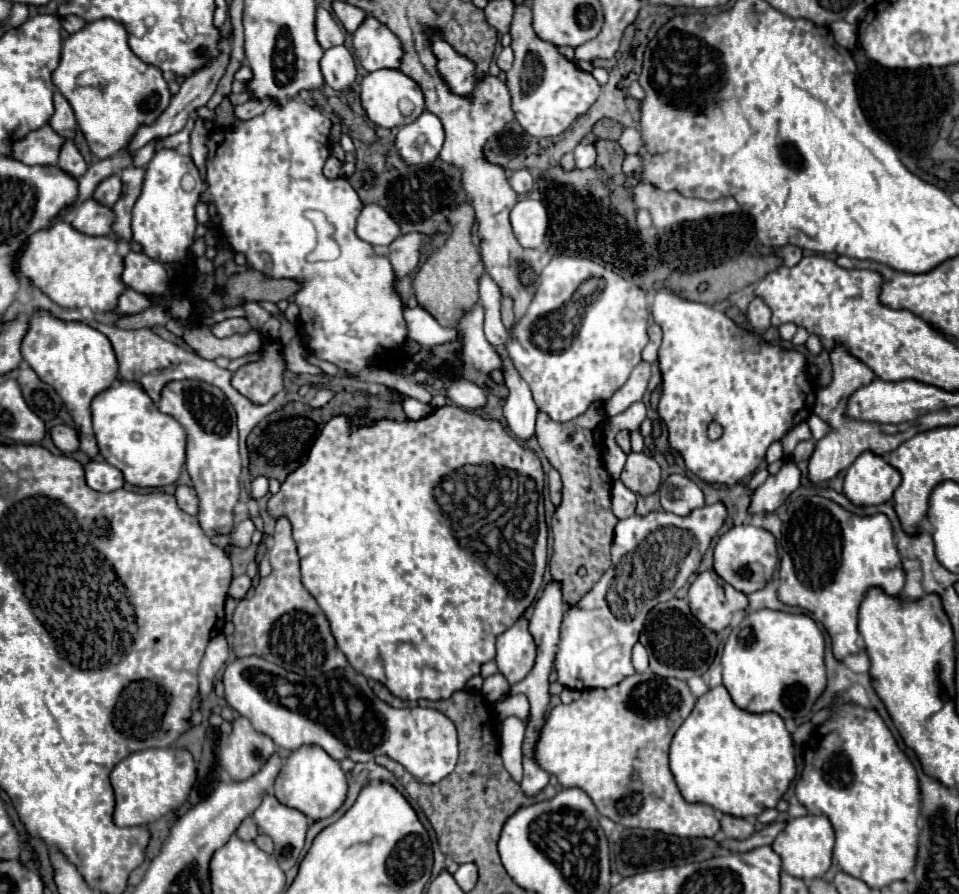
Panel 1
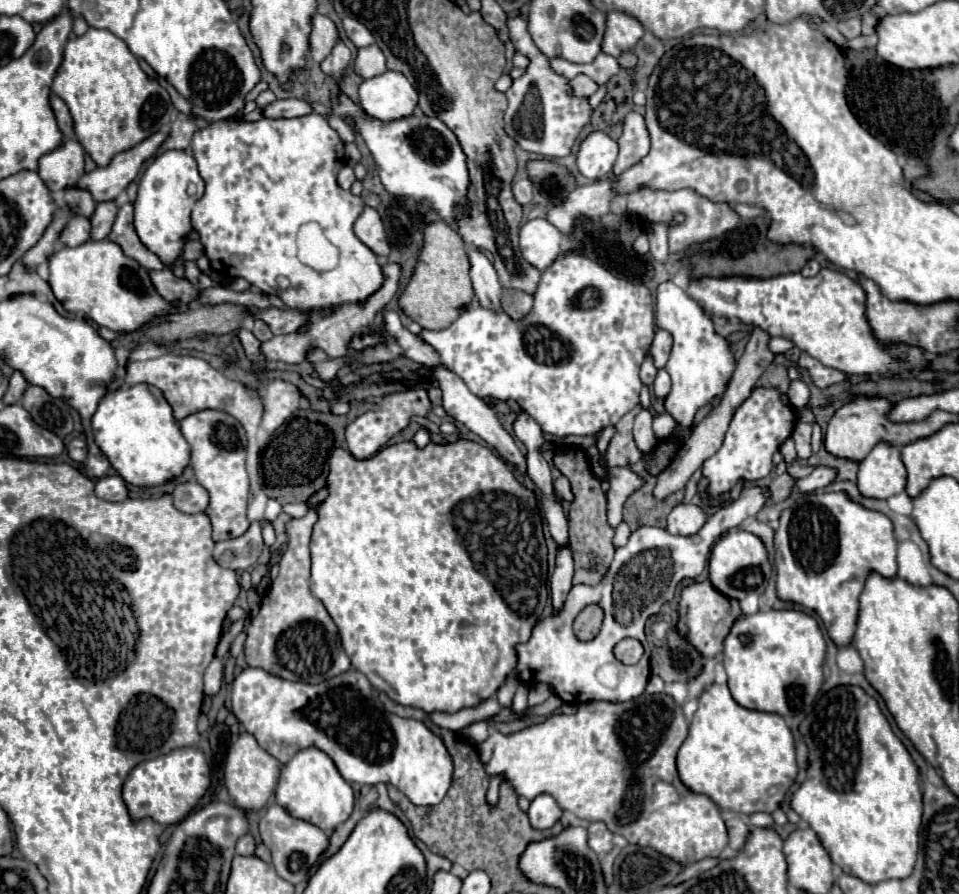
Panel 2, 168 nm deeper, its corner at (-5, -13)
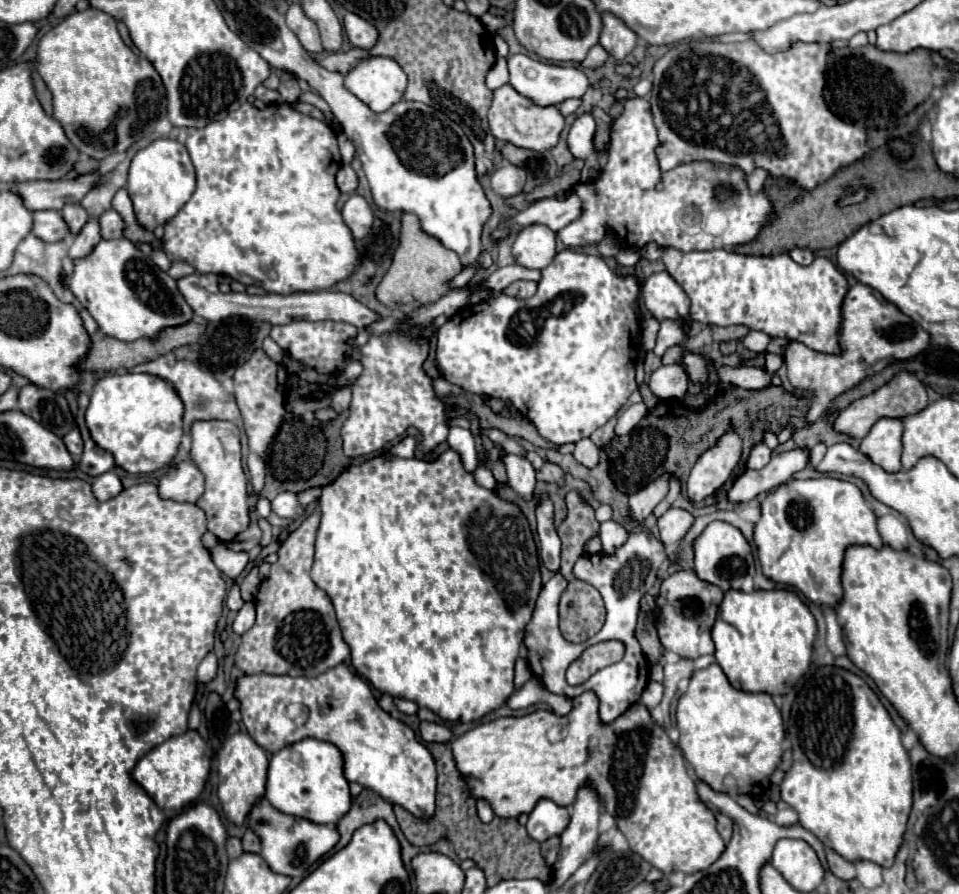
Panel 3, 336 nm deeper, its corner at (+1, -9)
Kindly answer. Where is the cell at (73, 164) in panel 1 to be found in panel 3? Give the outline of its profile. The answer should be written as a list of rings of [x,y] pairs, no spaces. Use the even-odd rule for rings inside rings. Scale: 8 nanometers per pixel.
[[[64,205],[62,215],[72,233],[78,233],[78,229],[82,229],[82,225],[88,221],[88,211],[82,205]]]

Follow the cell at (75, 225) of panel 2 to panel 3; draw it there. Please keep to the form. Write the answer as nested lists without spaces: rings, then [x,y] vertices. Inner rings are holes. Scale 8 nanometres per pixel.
[[[38,211],[34,213],[32,233],[46,243],[62,241],[70,235],[70,229],[60,211]]]

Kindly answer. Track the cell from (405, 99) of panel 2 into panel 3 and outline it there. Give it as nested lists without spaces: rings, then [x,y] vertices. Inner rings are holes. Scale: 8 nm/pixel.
[[[370,57],[358,61],[358,65],[344,75],[344,85],[374,113],[382,113],[402,101],[406,73],[390,57]]]

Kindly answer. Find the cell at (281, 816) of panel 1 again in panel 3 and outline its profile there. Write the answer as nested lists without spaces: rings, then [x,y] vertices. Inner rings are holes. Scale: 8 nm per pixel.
[[[260,799],[254,805],[254,809],[248,815],[248,825],[260,837],[262,841],[260,855],[270,865],[270,869],[274,873],[288,877],[304,877],[308,869],[338,843],[338,831],[334,825],[318,825],[302,817],[280,813],[266,799]]]

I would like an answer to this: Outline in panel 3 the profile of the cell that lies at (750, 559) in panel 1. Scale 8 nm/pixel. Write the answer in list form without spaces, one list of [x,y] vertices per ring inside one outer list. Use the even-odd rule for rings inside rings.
[[[712,521],[704,529],[704,533],[698,537],[698,541],[694,543],[694,549],[696,549],[694,551],[694,571],[696,571],[696,575],[706,583],[722,587],[724,591],[740,589],[738,579],[754,573],[752,549],[750,549],[746,537],[742,535],[742,531],[738,527],[734,527],[734,525],[730,525],[730,523]],[[730,573],[732,573],[732,577],[730,577]]]

